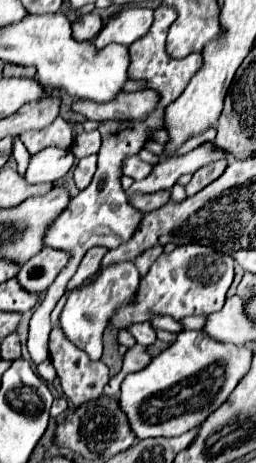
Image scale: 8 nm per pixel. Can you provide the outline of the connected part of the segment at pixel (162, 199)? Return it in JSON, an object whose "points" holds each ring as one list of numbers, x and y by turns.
{"points":[[158,191,156,195,134,195,130,199,130,205,142,213,150,213,156,211,158,207,166,205,170,199,170,191]]}

